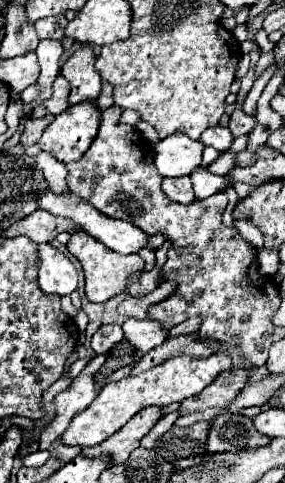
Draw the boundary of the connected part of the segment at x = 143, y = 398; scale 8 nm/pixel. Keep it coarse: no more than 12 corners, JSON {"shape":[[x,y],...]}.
{"shape":[[226,353],[182,355],[106,383],[60,437],[92,447],[144,407],[200,393]]}

